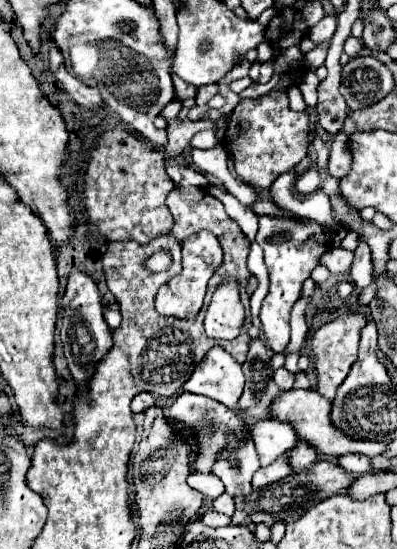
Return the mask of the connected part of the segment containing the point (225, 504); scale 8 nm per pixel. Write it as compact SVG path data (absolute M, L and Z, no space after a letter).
M222 493L220 497L216 497L214 501L212 501L212 507L214 507L214 511L218 511L218 513L224 513L224 515L232 515L232 511L234 511L234 501L232 501L232 497L228 495L228 493Z

